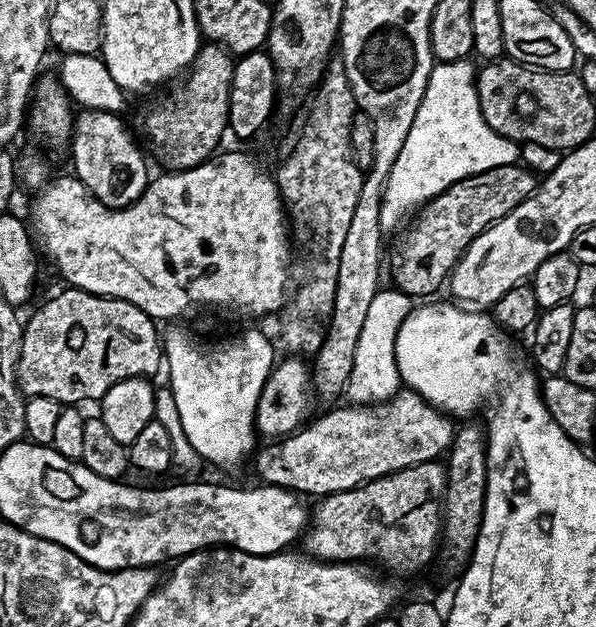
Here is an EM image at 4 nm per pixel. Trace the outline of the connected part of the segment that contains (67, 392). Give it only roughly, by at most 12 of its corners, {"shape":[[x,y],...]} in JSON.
{"shape":[[63,288],[24,321],[27,398],[101,402],[153,378],[140,307]]}

